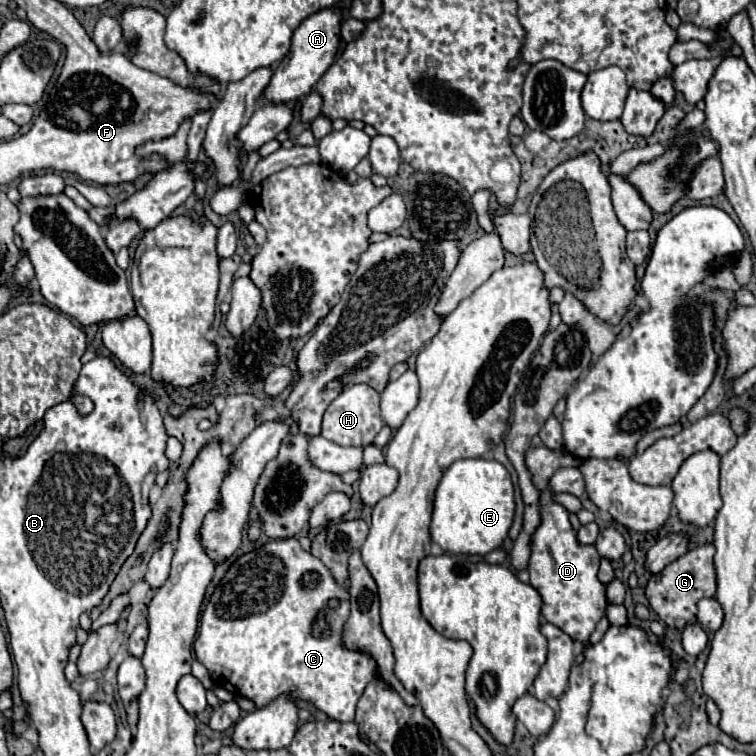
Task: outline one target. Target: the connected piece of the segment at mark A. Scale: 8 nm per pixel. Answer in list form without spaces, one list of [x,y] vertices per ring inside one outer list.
[[[322,9],[308,19],[304,19],[298,29],[292,35],[292,47],[288,55],[278,63],[272,81],[264,89],[264,97],[274,103],[288,103],[288,101],[300,101],[304,95],[312,91],[316,81],[328,71],[332,65],[334,55],[340,47],[340,23],[342,23],[344,11],[342,9]]]

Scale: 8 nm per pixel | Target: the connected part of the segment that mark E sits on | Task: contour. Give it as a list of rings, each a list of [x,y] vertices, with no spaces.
[[[460,459],[444,471],[436,489],[430,535],[446,553],[486,555],[498,549],[508,537],[512,519],[514,485],[510,473],[494,459]]]

